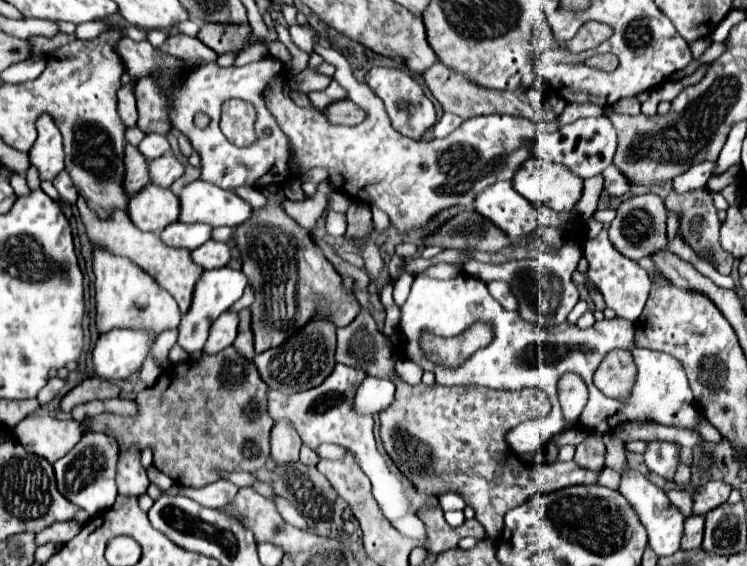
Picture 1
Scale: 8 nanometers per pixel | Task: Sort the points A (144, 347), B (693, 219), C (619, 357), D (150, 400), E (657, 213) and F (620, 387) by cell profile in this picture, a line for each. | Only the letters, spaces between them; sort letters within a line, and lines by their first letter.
A
B
C F
D
E

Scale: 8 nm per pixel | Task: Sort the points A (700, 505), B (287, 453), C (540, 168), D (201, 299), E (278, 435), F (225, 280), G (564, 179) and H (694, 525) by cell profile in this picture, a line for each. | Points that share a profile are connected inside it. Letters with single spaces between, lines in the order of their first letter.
A
B E
C G
D F
H

